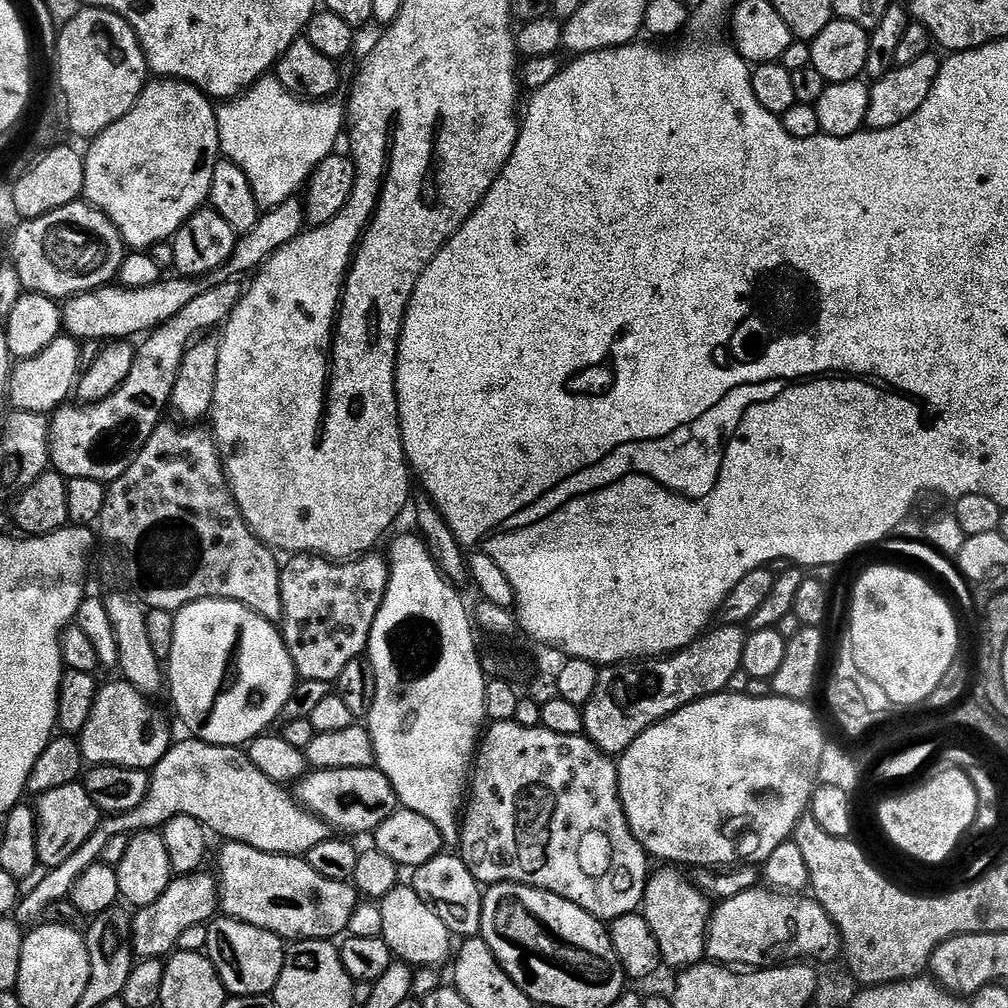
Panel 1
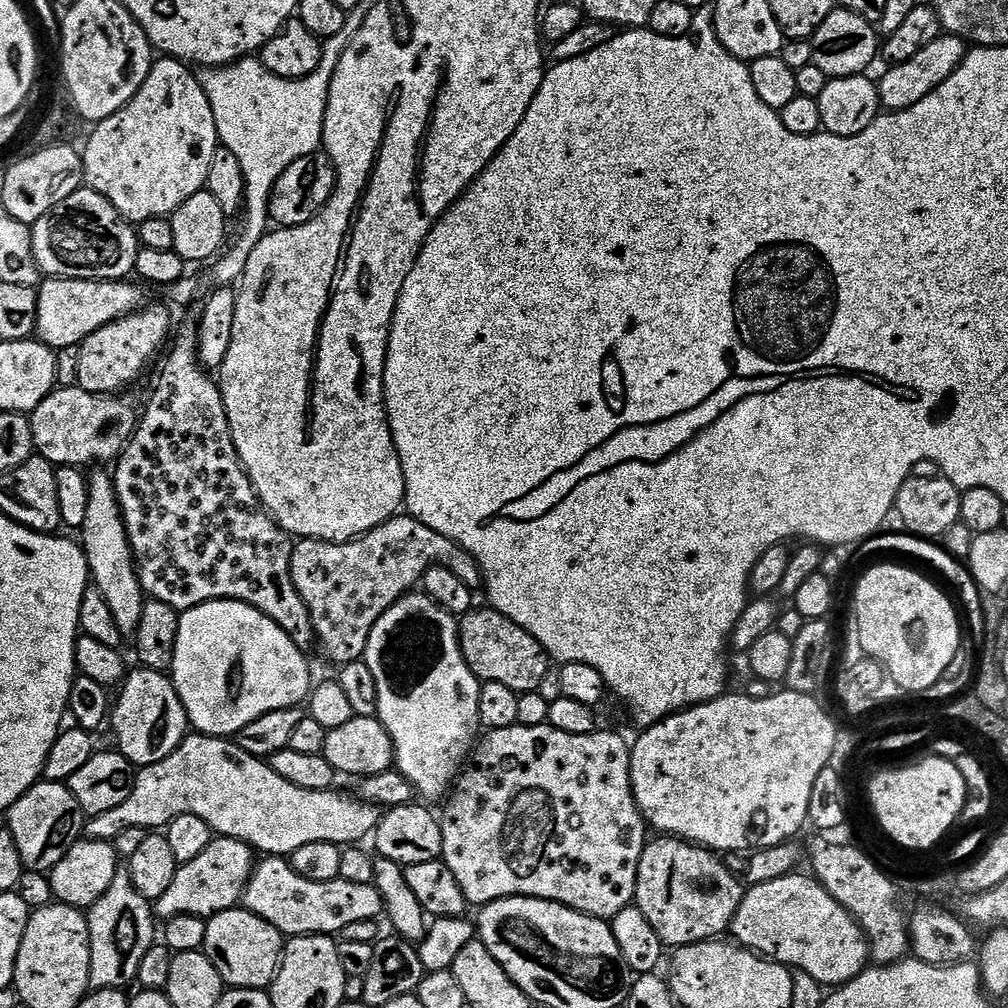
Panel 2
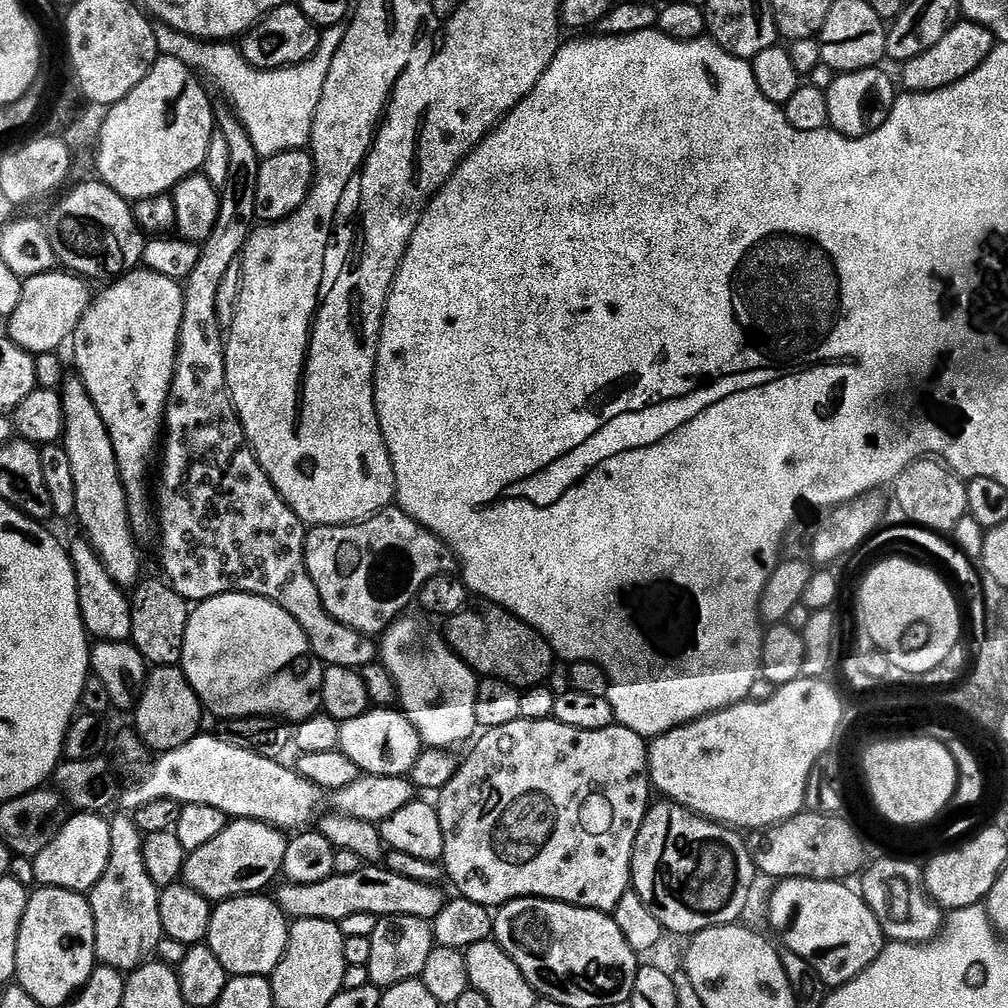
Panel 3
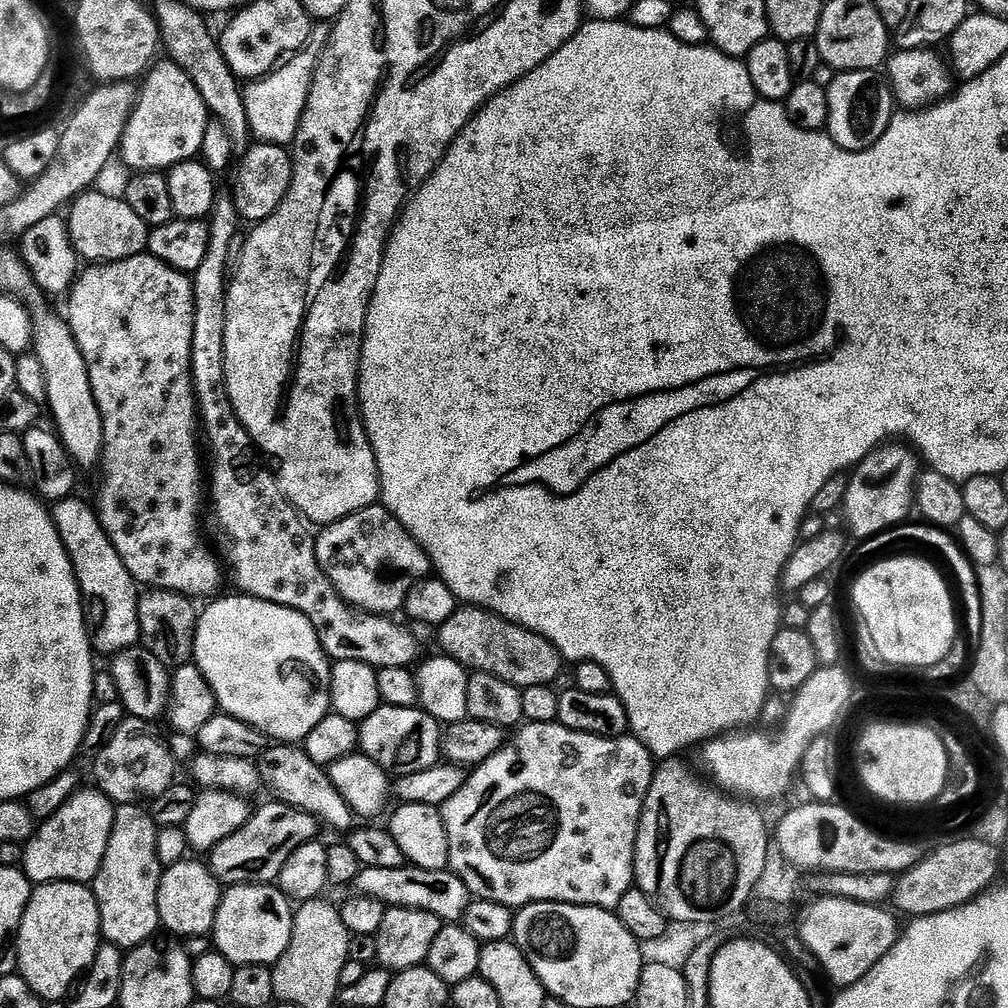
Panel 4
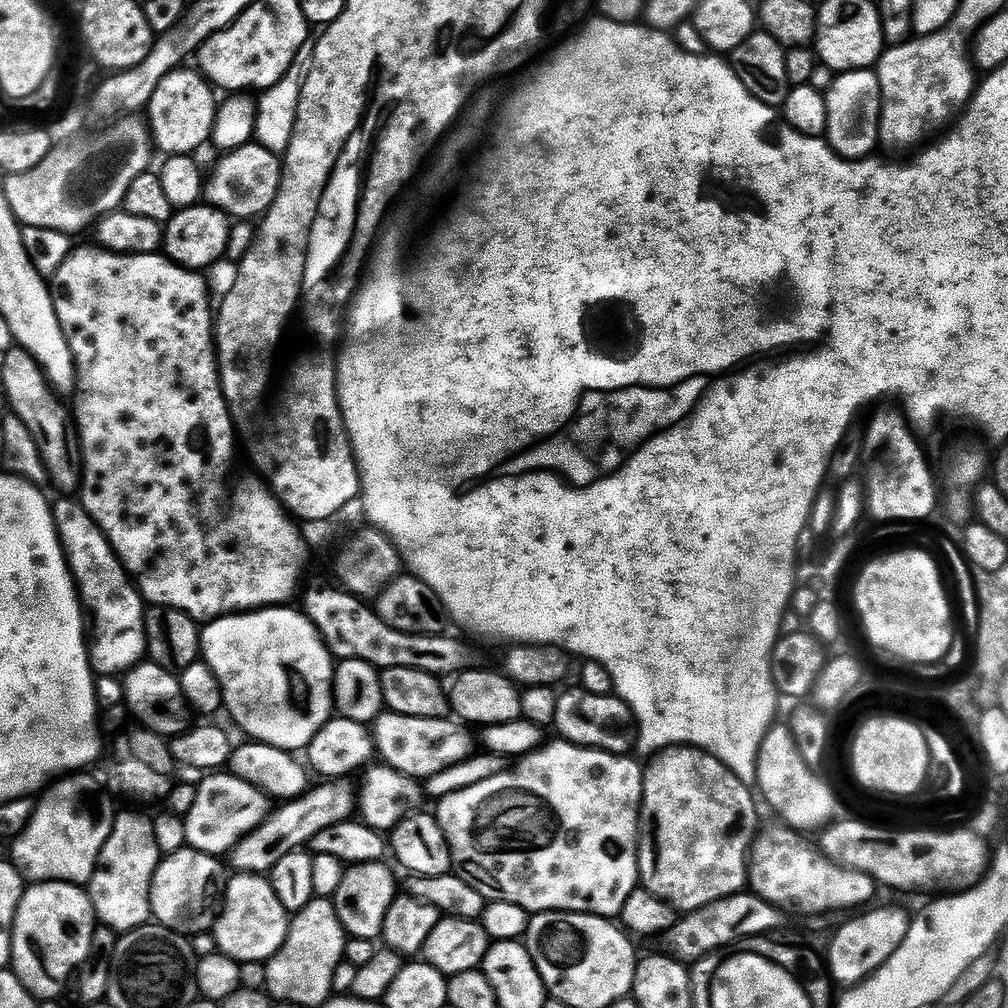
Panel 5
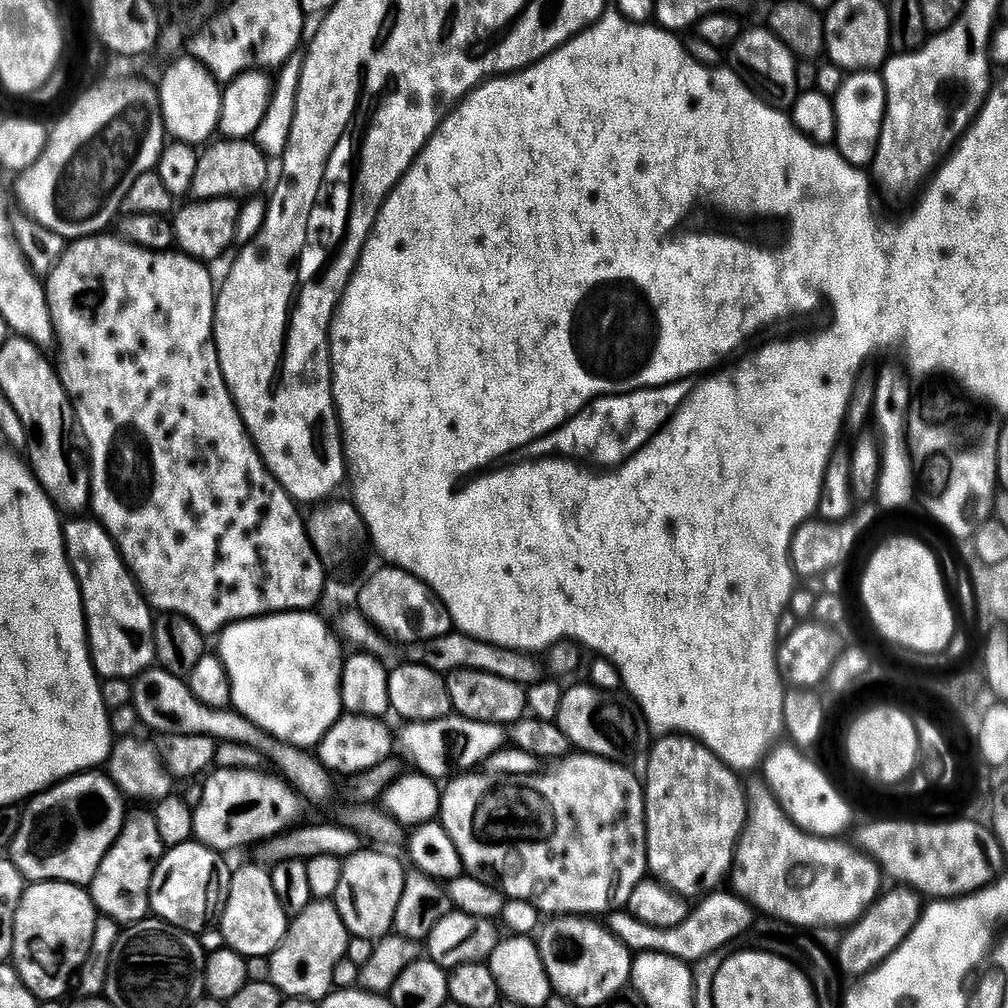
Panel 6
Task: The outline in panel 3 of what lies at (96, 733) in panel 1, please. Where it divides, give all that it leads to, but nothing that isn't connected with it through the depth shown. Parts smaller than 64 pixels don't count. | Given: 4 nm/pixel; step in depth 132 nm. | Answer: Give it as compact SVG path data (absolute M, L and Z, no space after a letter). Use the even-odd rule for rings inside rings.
M156 666L148 673L144 693L134 709L134 731L153 753L169 752L190 742L201 731L200 719L206 716L198 694L176 666Z

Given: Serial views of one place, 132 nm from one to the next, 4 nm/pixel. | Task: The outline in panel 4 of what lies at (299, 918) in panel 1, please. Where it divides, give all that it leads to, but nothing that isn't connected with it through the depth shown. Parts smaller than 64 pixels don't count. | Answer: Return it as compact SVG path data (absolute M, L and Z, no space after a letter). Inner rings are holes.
M405 866L386 870L385 868L361 867L354 885L361 896L382 902L388 908L417 908L423 912L434 914L441 922L458 922L463 919L464 912L474 897L467 886L451 870L422 870Z

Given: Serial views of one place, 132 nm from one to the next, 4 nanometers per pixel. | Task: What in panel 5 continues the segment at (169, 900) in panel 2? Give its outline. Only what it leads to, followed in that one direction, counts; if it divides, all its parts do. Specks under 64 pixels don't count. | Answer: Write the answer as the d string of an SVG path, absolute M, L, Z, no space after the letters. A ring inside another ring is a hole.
M332 778L322 782L318 788L306 791L299 799L291 799L281 803L280 809L273 811L268 819L237 842L230 853L235 871L240 874L268 874L286 854L299 852L305 846L311 845L312 840L322 830L330 830L330 826L340 824L344 820L353 819L358 808L358 792L355 787L348 785L344 778Z

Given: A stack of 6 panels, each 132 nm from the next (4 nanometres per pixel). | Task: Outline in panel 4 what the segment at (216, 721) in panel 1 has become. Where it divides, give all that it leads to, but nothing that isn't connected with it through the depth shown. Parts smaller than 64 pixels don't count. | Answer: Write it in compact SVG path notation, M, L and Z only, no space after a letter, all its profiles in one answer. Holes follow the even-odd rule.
M231 594L225 600L213 599L208 609L199 613L196 621L196 641L192 647L194 663L200 669L206 682L211 686L212 692L216 695L216 703L219 711L226 716L233 716L250 726L254 726L263 732L265 736L276 742L302 742L318 722L322 722L324 716L329 715L332 707L332 695L330 694L330 685L332 684L332 664L330 657L324 653L322 642L314 630L314 626L302 614L298 614L289 608L283 608L277 604L271 604L265 600L255 600L252 596L243 594Z

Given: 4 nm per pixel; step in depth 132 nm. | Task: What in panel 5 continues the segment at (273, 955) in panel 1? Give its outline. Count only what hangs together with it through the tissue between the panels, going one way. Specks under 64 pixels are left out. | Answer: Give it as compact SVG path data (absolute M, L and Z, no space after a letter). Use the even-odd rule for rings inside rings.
M236 874L227 881L222 897L222 907L216 917L215 947L231 960L243 962L259 960L267 962L282 946L288 933L290 914L278 902L271 879L260 874Z

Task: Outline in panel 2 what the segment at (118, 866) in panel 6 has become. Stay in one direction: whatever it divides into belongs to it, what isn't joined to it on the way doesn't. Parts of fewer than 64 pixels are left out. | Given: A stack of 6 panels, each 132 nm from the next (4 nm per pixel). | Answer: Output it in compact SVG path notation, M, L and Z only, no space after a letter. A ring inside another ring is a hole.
M117 871L110 890L87 909L88 937L90 938L90 978L92 988L123 988L140 972L140 963L152 948L152 939L157 939L158 923L153 905L138 892L131 874Z

